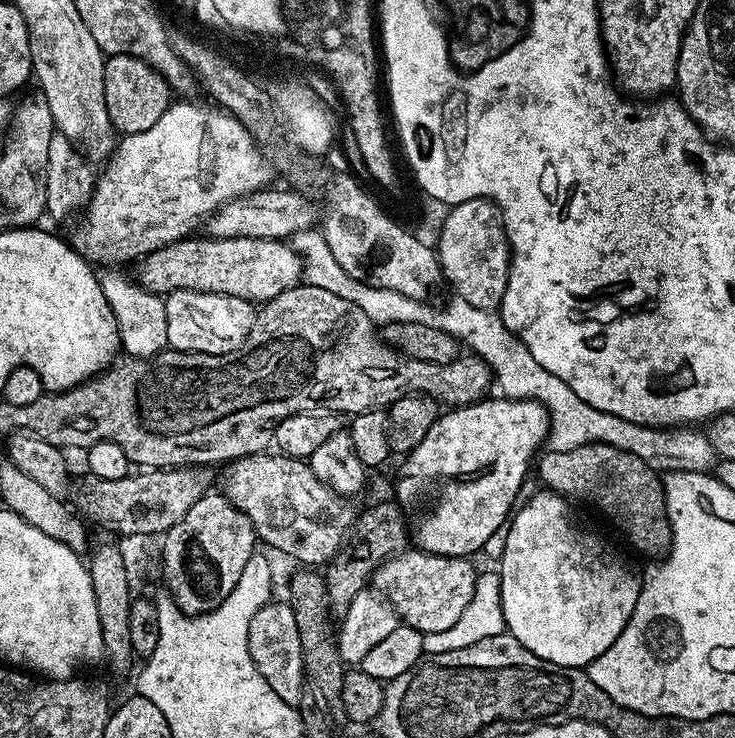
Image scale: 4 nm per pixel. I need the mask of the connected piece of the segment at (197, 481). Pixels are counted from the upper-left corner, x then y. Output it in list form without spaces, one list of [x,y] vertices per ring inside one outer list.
[[[181,466],[169,468],[167,470],[140,470],[135,474],[129,474],[126,478],[118,478],[114,482],[106,482],[102,478],[91,474],[84,474],[80,480],[80,485],[75,485],[76,504],[81,517],[93,520],[96,524],[101,524],[110,532],[117,532],[121,538],[129,536],[160,536],[171,530],[180,519],[213,487],[213,469],[208,466]]]

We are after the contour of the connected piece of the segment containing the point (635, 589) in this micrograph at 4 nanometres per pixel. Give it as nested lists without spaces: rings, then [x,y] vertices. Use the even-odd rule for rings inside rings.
[[[539,491],[515,509],[503,533],[504,553],[500,556],[498,575],[504,626],[508,635],[518,638],[530,654],[538,654],[538,658],[558,666],[587,669],[614,646],[618,634],[630,622],[634,606],[638,606],[642,580],[598,533],[587,532],[572,521],[565,497],[557,492]]]

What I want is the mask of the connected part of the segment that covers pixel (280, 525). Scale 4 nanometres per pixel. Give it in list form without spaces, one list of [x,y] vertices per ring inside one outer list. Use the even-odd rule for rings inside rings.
[[[283,454],[268,455],[244,456],[240,460],[231,461],[226,468],[228,473],[224,476],[223,496],[235,508],[242,510],[246,518],[250,518],[252,529],[263,543],[292,554],[301,565],[327,565],[328,561],[333,560],[337,552],[345,547],[344,539],[350,536],[350,529],[354,524],[354,511],[352,512],[348,505],[351,503],[322,483],[303,459]]]

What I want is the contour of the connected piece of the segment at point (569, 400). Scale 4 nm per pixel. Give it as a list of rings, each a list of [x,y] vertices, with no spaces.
[[[307,228],[294,233],[290,238],[290,243],[302,261],[303,283],[322,286],[322,290],[330,290],[330,294],[338,294],[338,298],[346,298],[346,302],[354,302],[354,306],[359,306],[362,314],[366,314],[366,318],[370,318],[377,326],[397,324],[398,322],[422,322],[422,326],[438,326],[438,330],[446,330],[446,334],[459,340],[469,353],[479,356],[481,360],[488,363],[488,367],[494,373],[495,383],[497,385],[500,383],[499,395],[503,399],[538,402],[548,412],[546,444],[551,451],[574,450],[578,446],[586,446],[587,444],[609,444],[618,450],[626,450],[626,454],[634,454],[634,458],[642,458],[642,462],[646,462],[646,466],[655,468],[660,474],[665,472],[711,473],[715,469],[718,457],[714,446],[703,431],[692,426],[653,426],[638,422],[626,422],[626,418],[618,418],[606,410],[594,410],[594,406],[590,406],[588,400],[578,398],[578,394],[574,394],[574,390],[570,390],[570,386],[566,386],[566,382],[562,382],[562,378],[558,378],[558,374],[550,374],[550,370],[538,366],[534,354],[530,354],[530,350],[526,350],[524,343],[504,325],[502,318],[495,311],[470,306],[470,302],[459,298],[452,298],[452,301],[445,308],[435,308],[435,303],[406,298],[406,294],[398,294],[394,290],[382,290],[374,287],[373,284],[366,284],[358,278],[350,278],[350,274],[346,274],[346,270],[342,270],[342,266],[338,266],[333,252],[330,251],[330,246],[326,246],[323,231],[316,228]]]

